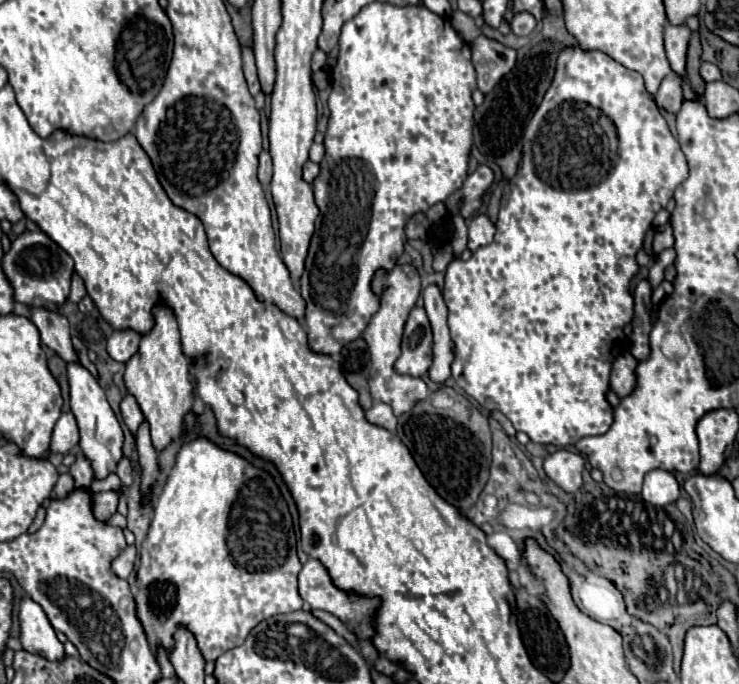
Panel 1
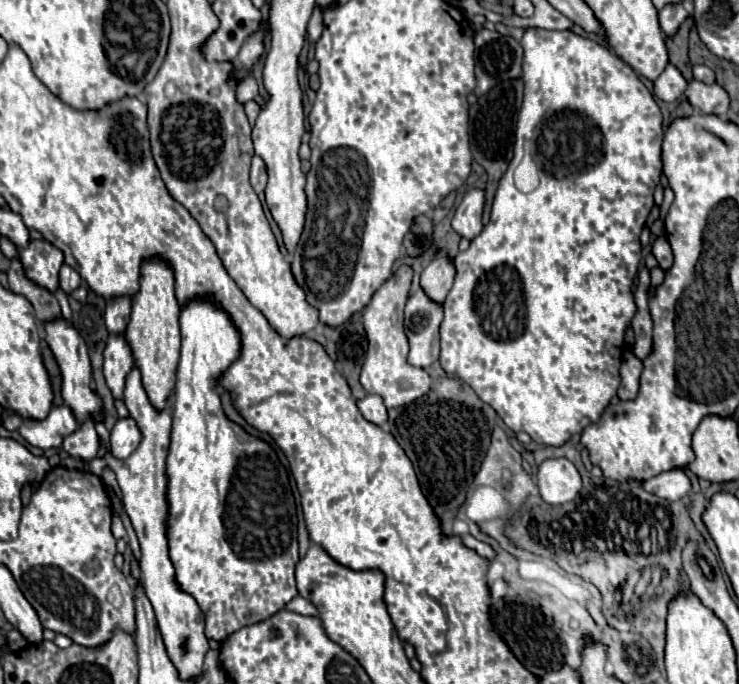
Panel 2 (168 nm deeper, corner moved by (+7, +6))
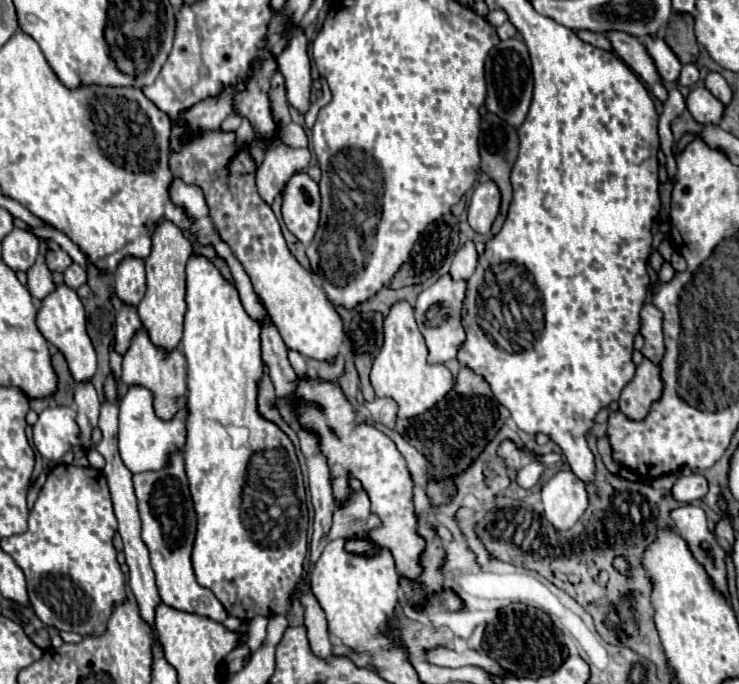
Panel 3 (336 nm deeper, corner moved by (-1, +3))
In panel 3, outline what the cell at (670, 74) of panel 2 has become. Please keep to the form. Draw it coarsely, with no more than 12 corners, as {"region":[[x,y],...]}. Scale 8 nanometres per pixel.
{"region":[[684,64],[678,76],[680,86],[694,86],[698,82],[698,68]]}

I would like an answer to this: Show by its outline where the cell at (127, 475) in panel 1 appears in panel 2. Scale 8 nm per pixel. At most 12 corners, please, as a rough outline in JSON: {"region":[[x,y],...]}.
{"region":[[120,417],[110,431],[116,459],[128,459],[142,433],[132,417]]}

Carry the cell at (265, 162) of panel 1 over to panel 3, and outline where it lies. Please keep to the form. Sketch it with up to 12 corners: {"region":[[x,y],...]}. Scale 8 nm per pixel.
{"region":[[278,144],[256,172],[262,200],[282,192],[294,172],[308,168],[308,148]]}

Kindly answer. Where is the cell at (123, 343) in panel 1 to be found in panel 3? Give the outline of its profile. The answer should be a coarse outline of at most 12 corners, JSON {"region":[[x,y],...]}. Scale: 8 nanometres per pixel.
{"region":[[124,258],[116,298],[138,306],[146,292],[144,260]]}

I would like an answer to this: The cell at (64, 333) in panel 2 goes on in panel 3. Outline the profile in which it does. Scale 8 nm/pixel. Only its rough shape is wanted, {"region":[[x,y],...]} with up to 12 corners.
{"region":[[56,286],[36,316],[72,378],[90,382],[96,352],[76,292]]}

